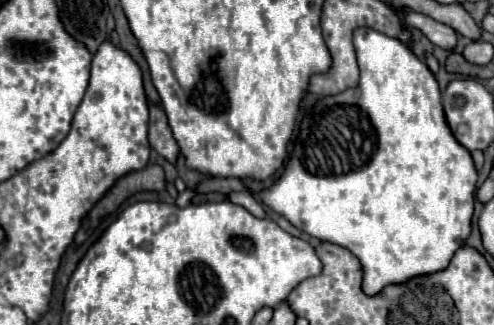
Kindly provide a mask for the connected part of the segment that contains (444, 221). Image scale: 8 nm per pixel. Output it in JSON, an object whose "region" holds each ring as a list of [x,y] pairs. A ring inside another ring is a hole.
{"region":[[[358,28],[354,32],[354,48],[356,48],[358,66],[360,66],[358,86],[350,88],[342,94],[336,94],[336,96],[326,96],[312,108],[310,124],[308,124],[308,116],[300,124],[300,126],[304,126],[302,128],[302,140],[300,140],[300,130],[298,130],[298,136],[294,140],[294,150],[292,150],[292,156],[286,164],[286,170],[282,172],[280,180],[272,188],[264,190],[260,196],[274,212],[282,214],[298,230],[304,230],[306,234],[310,234],[322,242],[330,242],[330,244],[338,244],[342,248],[348,248],[360,260],[360,264],[364,268],[362,290],[368,296],[374,296],[374,294],[380,294],[390,284],[404,284],[416,276],[440,272],[450,264],[456,250],[462,248],[472,234],[474,190],[476,190],[478,172],[476,172],[476,166],[474,166],[470,152],[456,142],[456,138],[452,136],[452,132],[446,124],[438,82],[436,82],[434,74],[428,70],[428,66],[420,58],[416,58],[408,50],[406,44],[402,44],[396,38],[390,38],[386,34],[380,34],[376,30],[370,30],[370,28]]]}

